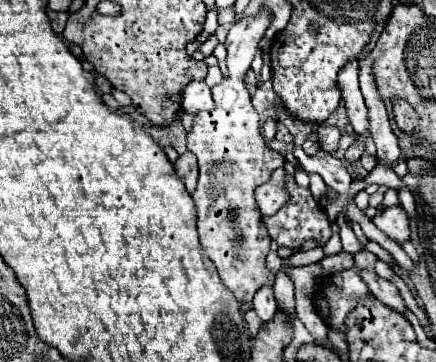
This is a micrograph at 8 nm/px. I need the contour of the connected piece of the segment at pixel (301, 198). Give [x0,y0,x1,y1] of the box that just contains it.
[263,174,333,252]

